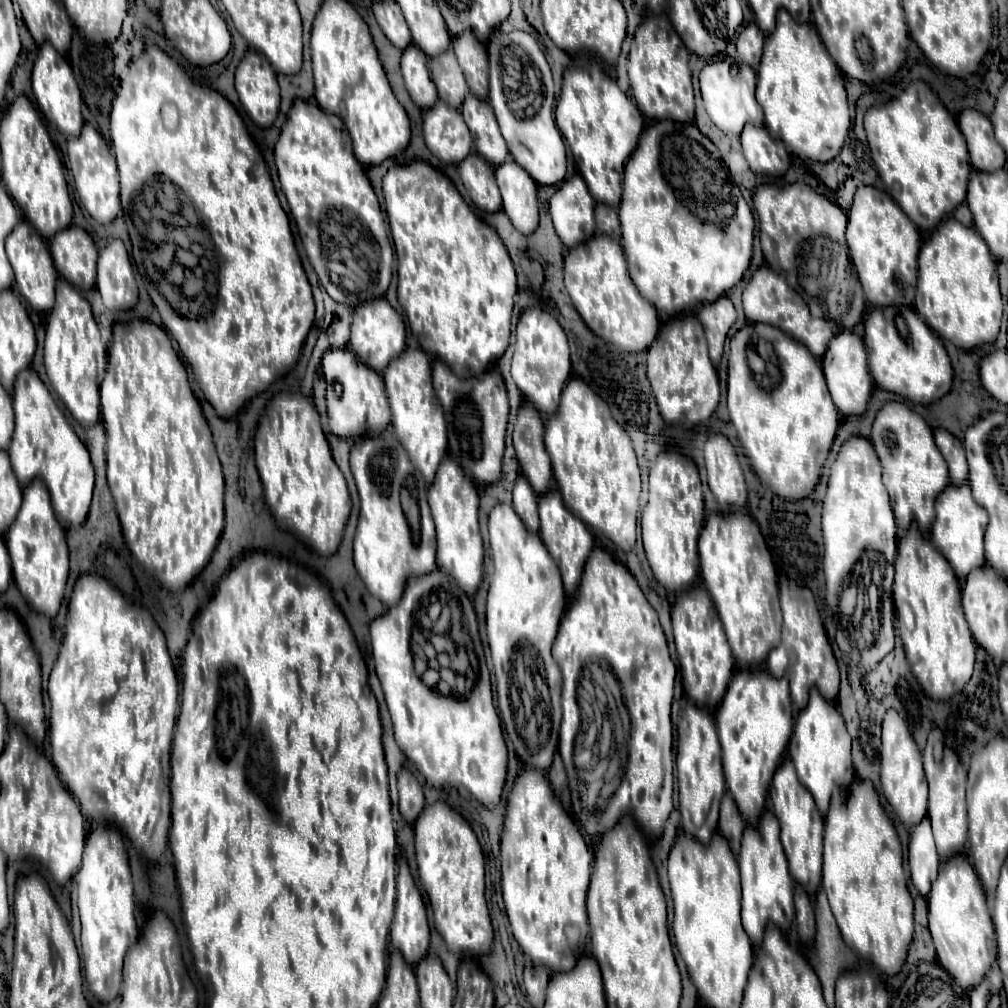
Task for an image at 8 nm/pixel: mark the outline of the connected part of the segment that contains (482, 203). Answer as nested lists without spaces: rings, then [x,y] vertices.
[[[471,152],[459,164],[461,180],[471,196],[471,200],[487,212],[495,212],[501,208],[501,194],[495,182],[495,168],[477,152]]]

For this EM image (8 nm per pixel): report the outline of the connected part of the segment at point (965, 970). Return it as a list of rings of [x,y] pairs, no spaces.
[[[957,854],[955,858],[949,858],[941,864],[939,876],[927,896],[927,904],[929,930],[937,948],[939,964],[953,978],[959,978],[959,984],[963,988],[977,986],[997,958],[997,942],[983,884],[979,882],[979,876],[975,874],[965,854]]]

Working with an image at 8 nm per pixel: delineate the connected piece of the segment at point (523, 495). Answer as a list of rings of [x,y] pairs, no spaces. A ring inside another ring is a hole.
[[[519,476],[513,488],[513,508],[531,532],[539,532],[539,514],[537,514],[537,494],[527,482],[525,476]]]

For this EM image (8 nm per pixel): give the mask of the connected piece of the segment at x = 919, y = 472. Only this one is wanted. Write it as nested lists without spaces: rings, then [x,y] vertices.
[[[887,402],[875,418],[871,442],[883,464],[883,482],[893,502],[899,532],[905,532],[913,520],[921,532],[927,532],[935,518],[935,498],[949,484],[947,462],[943,462],[943,454],[935,446],[929,424],[905,402]]]

